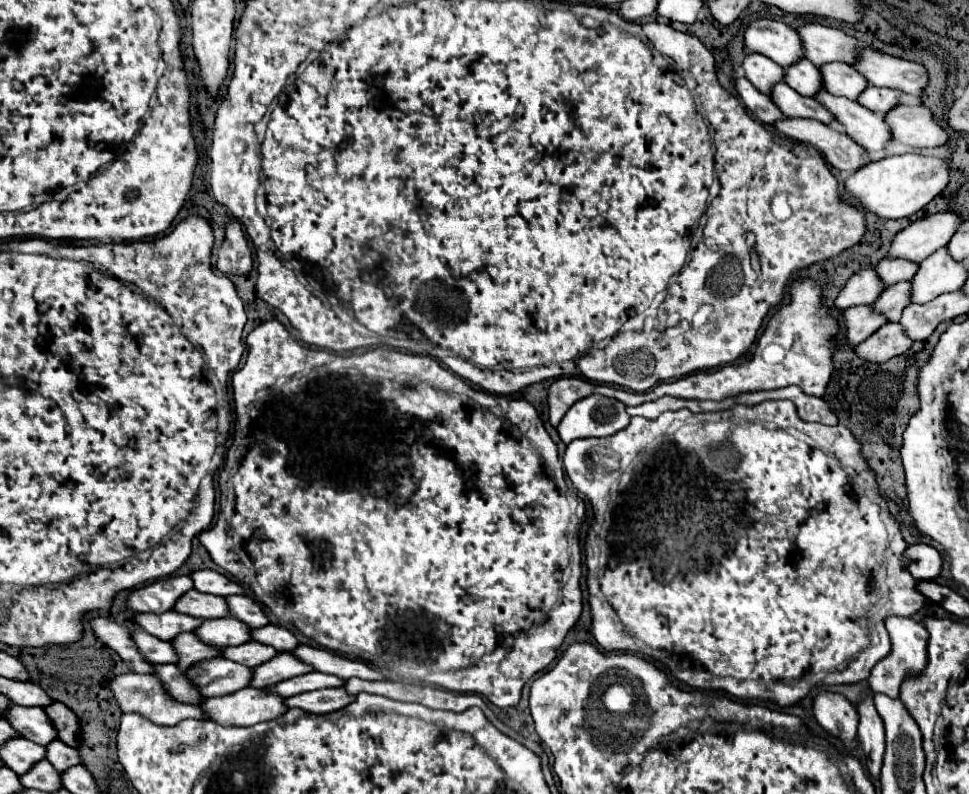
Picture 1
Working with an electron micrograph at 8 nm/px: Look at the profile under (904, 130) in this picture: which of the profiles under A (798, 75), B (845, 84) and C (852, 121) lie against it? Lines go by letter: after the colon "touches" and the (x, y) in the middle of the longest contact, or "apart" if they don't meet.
A: apart
B: apart
C: touches (886, 125)

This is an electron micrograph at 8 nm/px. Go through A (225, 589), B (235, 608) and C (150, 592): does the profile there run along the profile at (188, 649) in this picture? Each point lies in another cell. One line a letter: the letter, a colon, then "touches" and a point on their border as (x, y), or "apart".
A: apart
B: apart
C: apart

